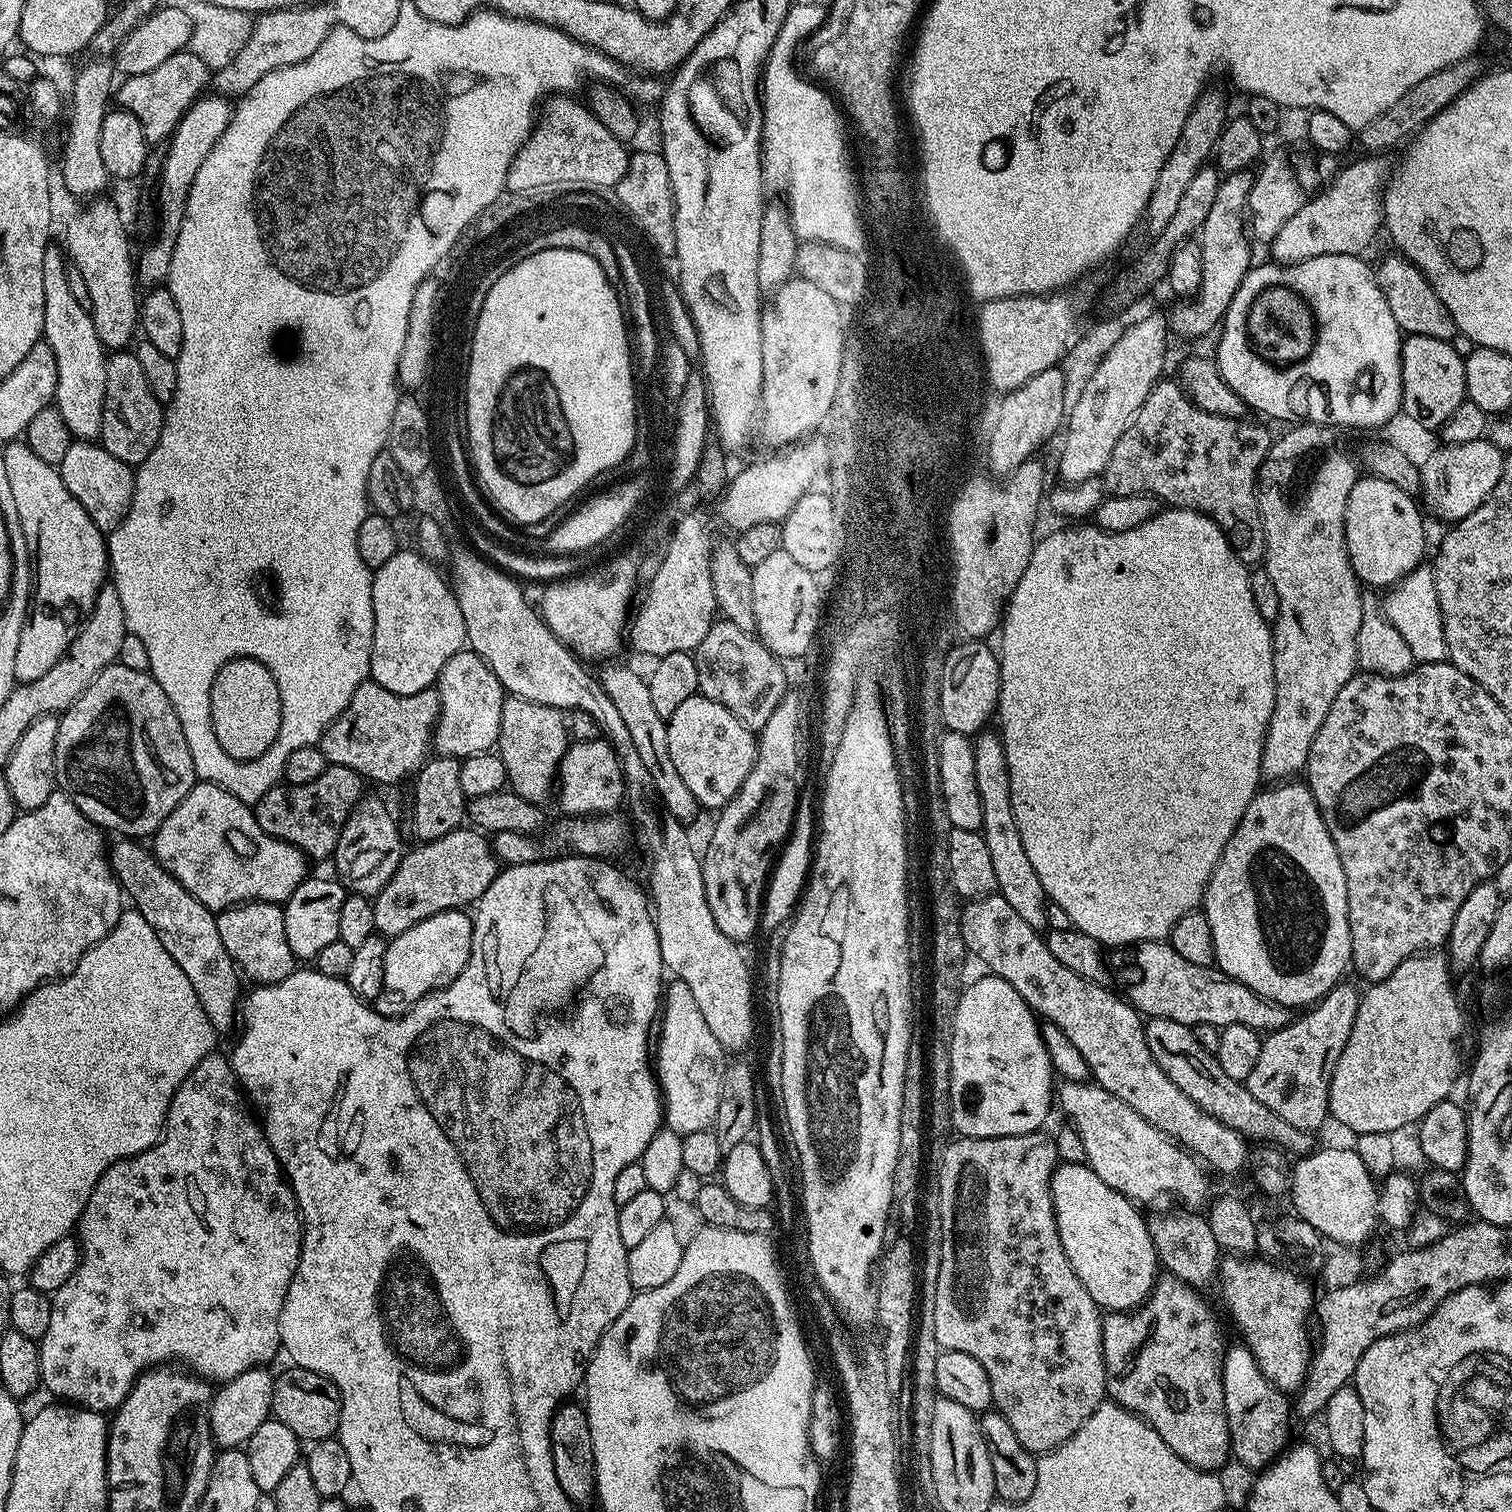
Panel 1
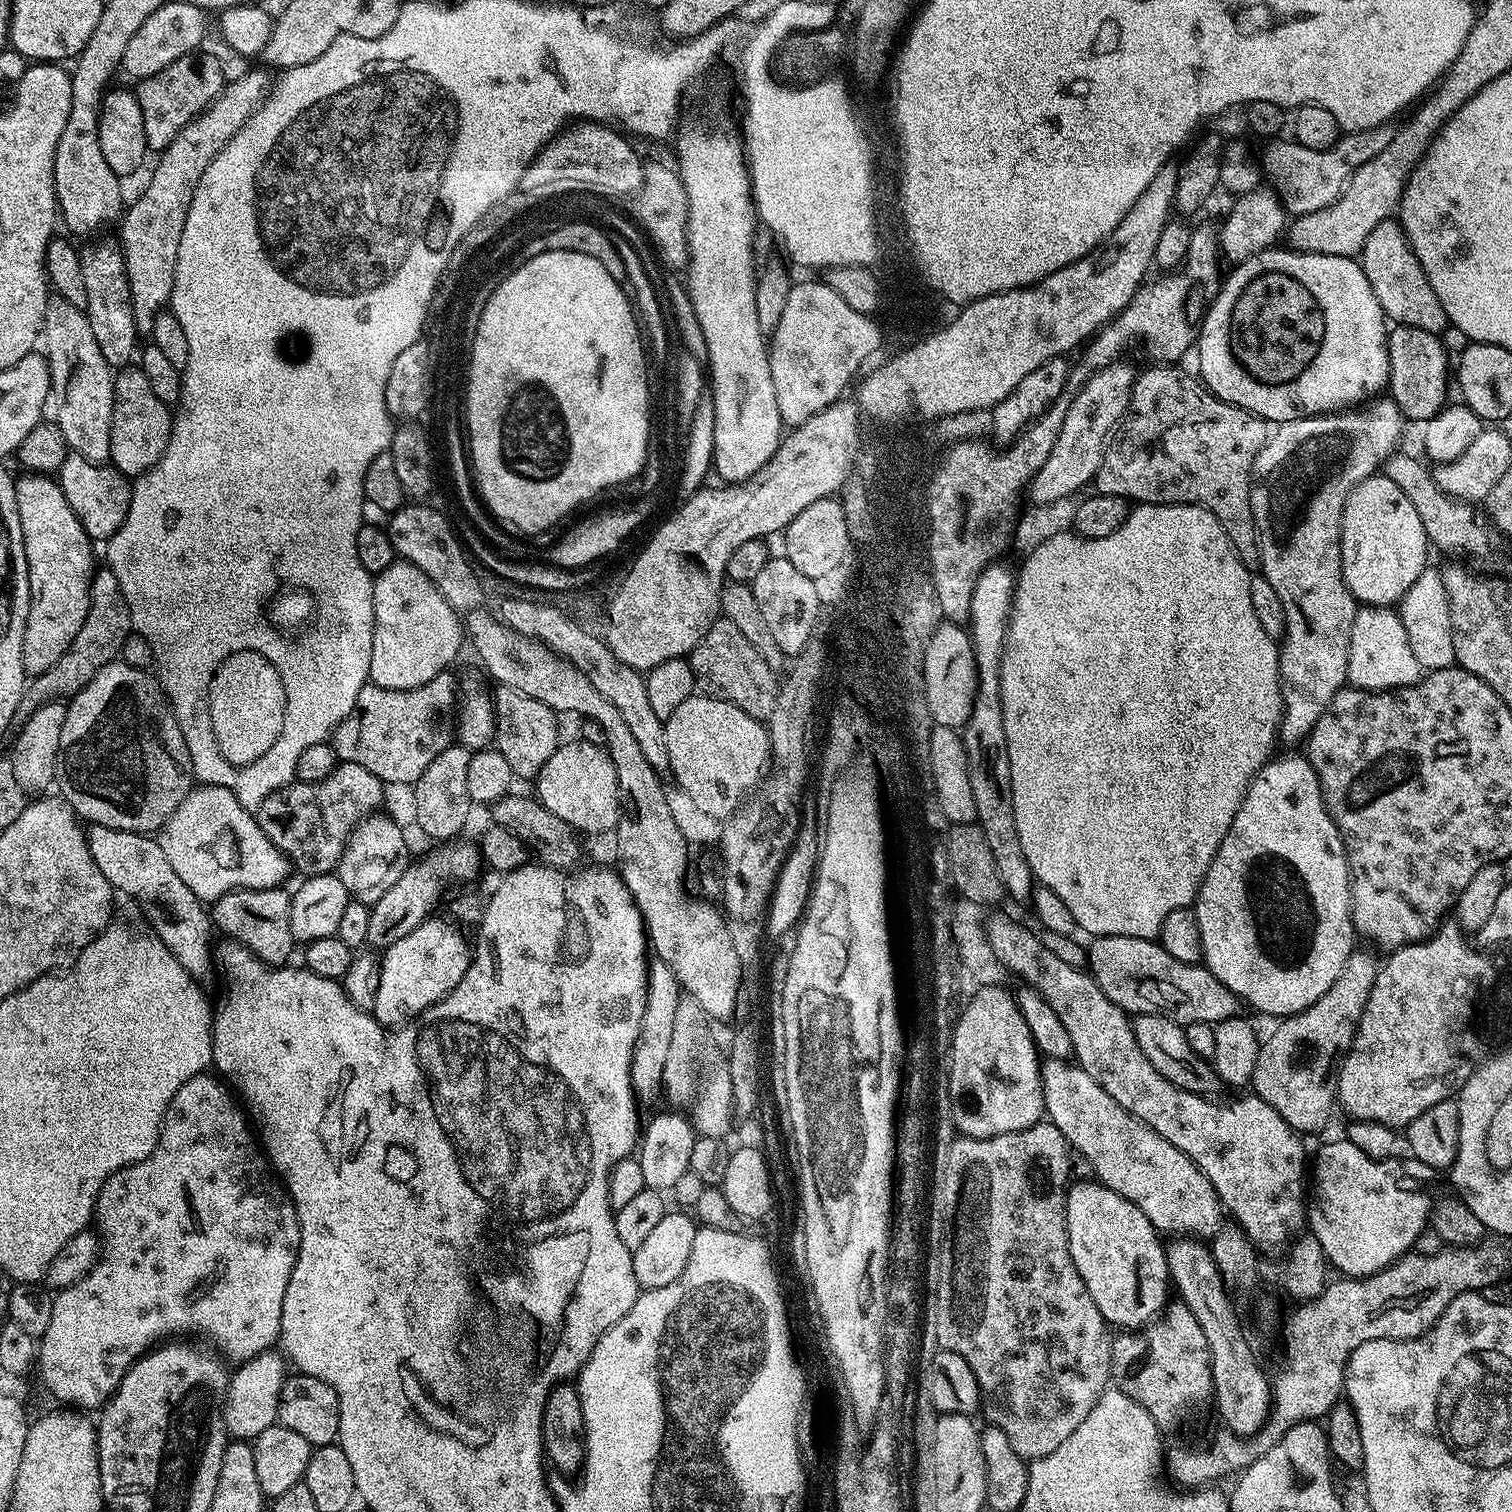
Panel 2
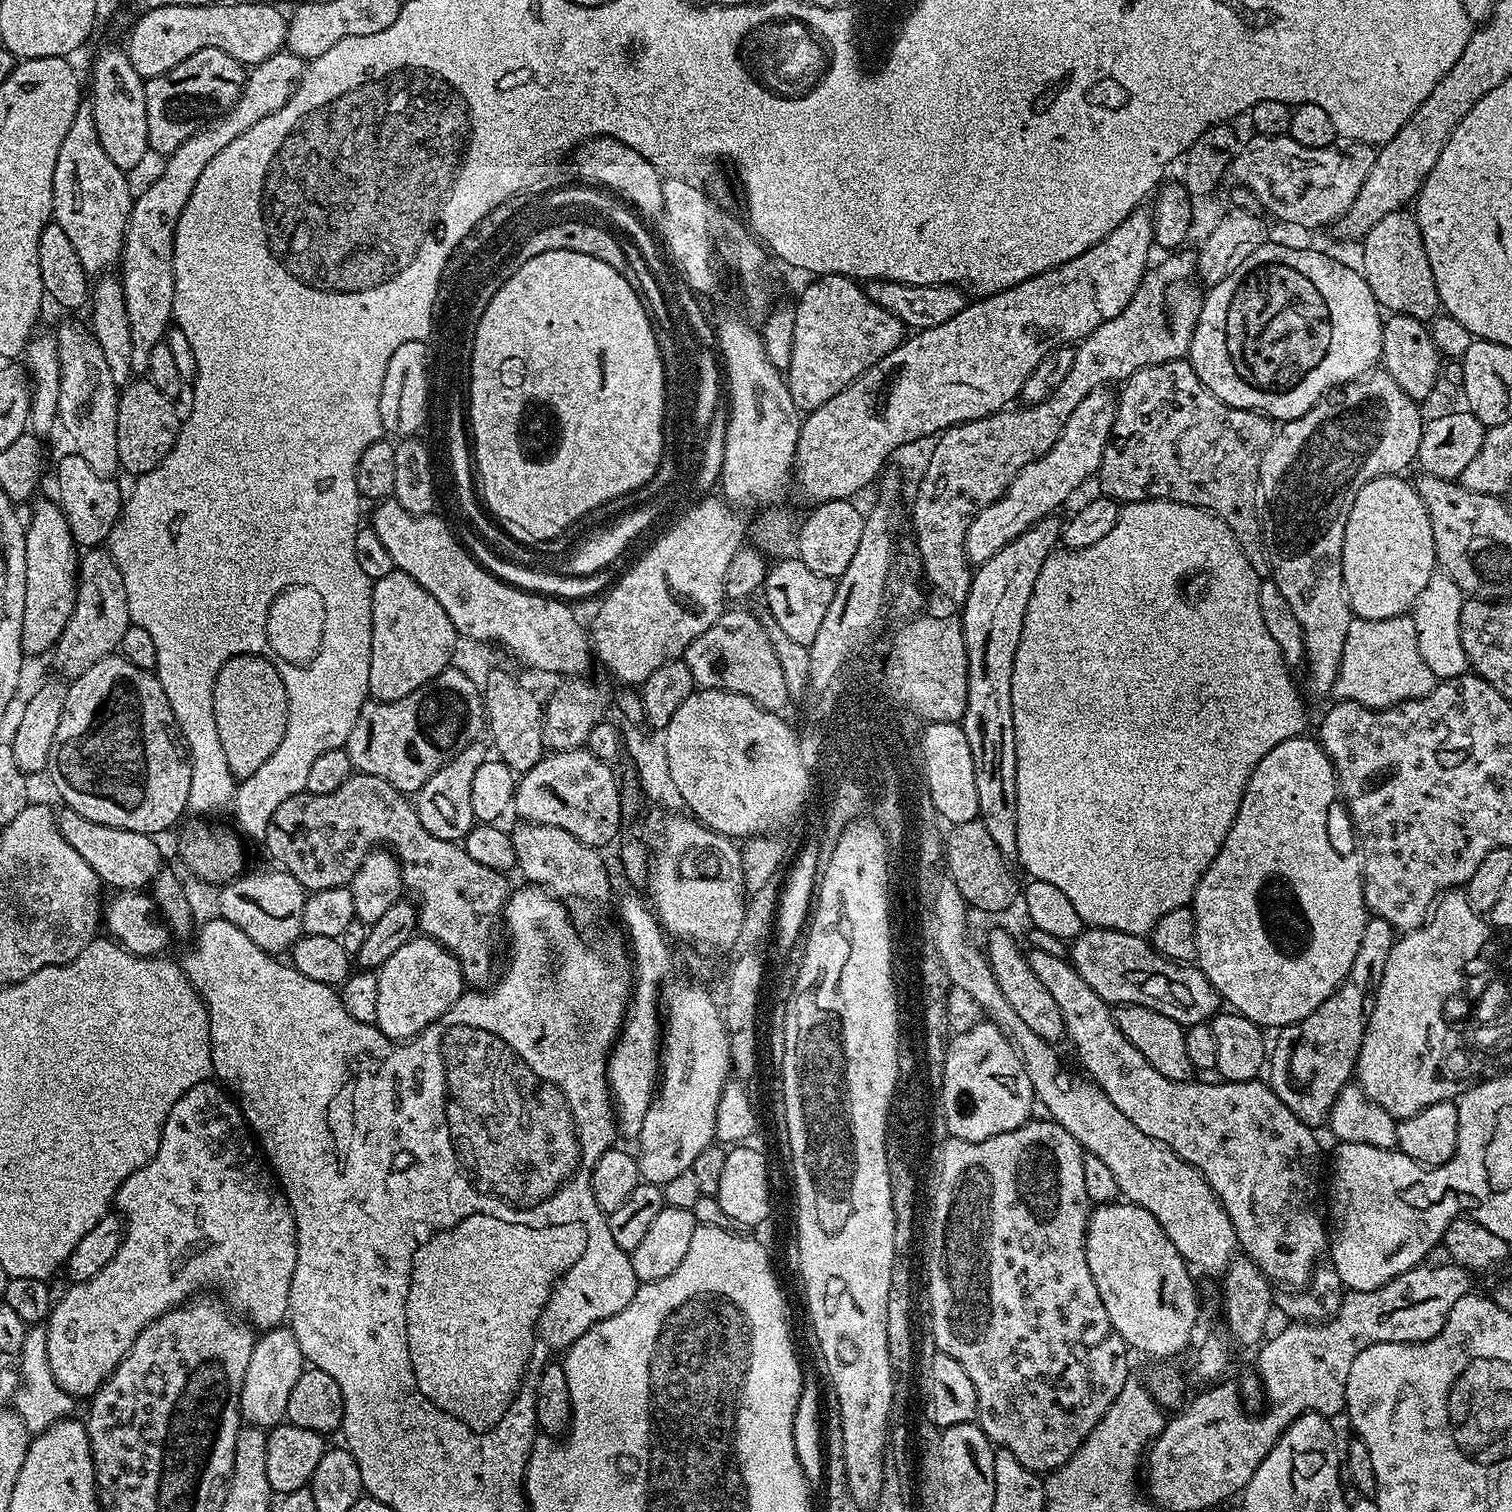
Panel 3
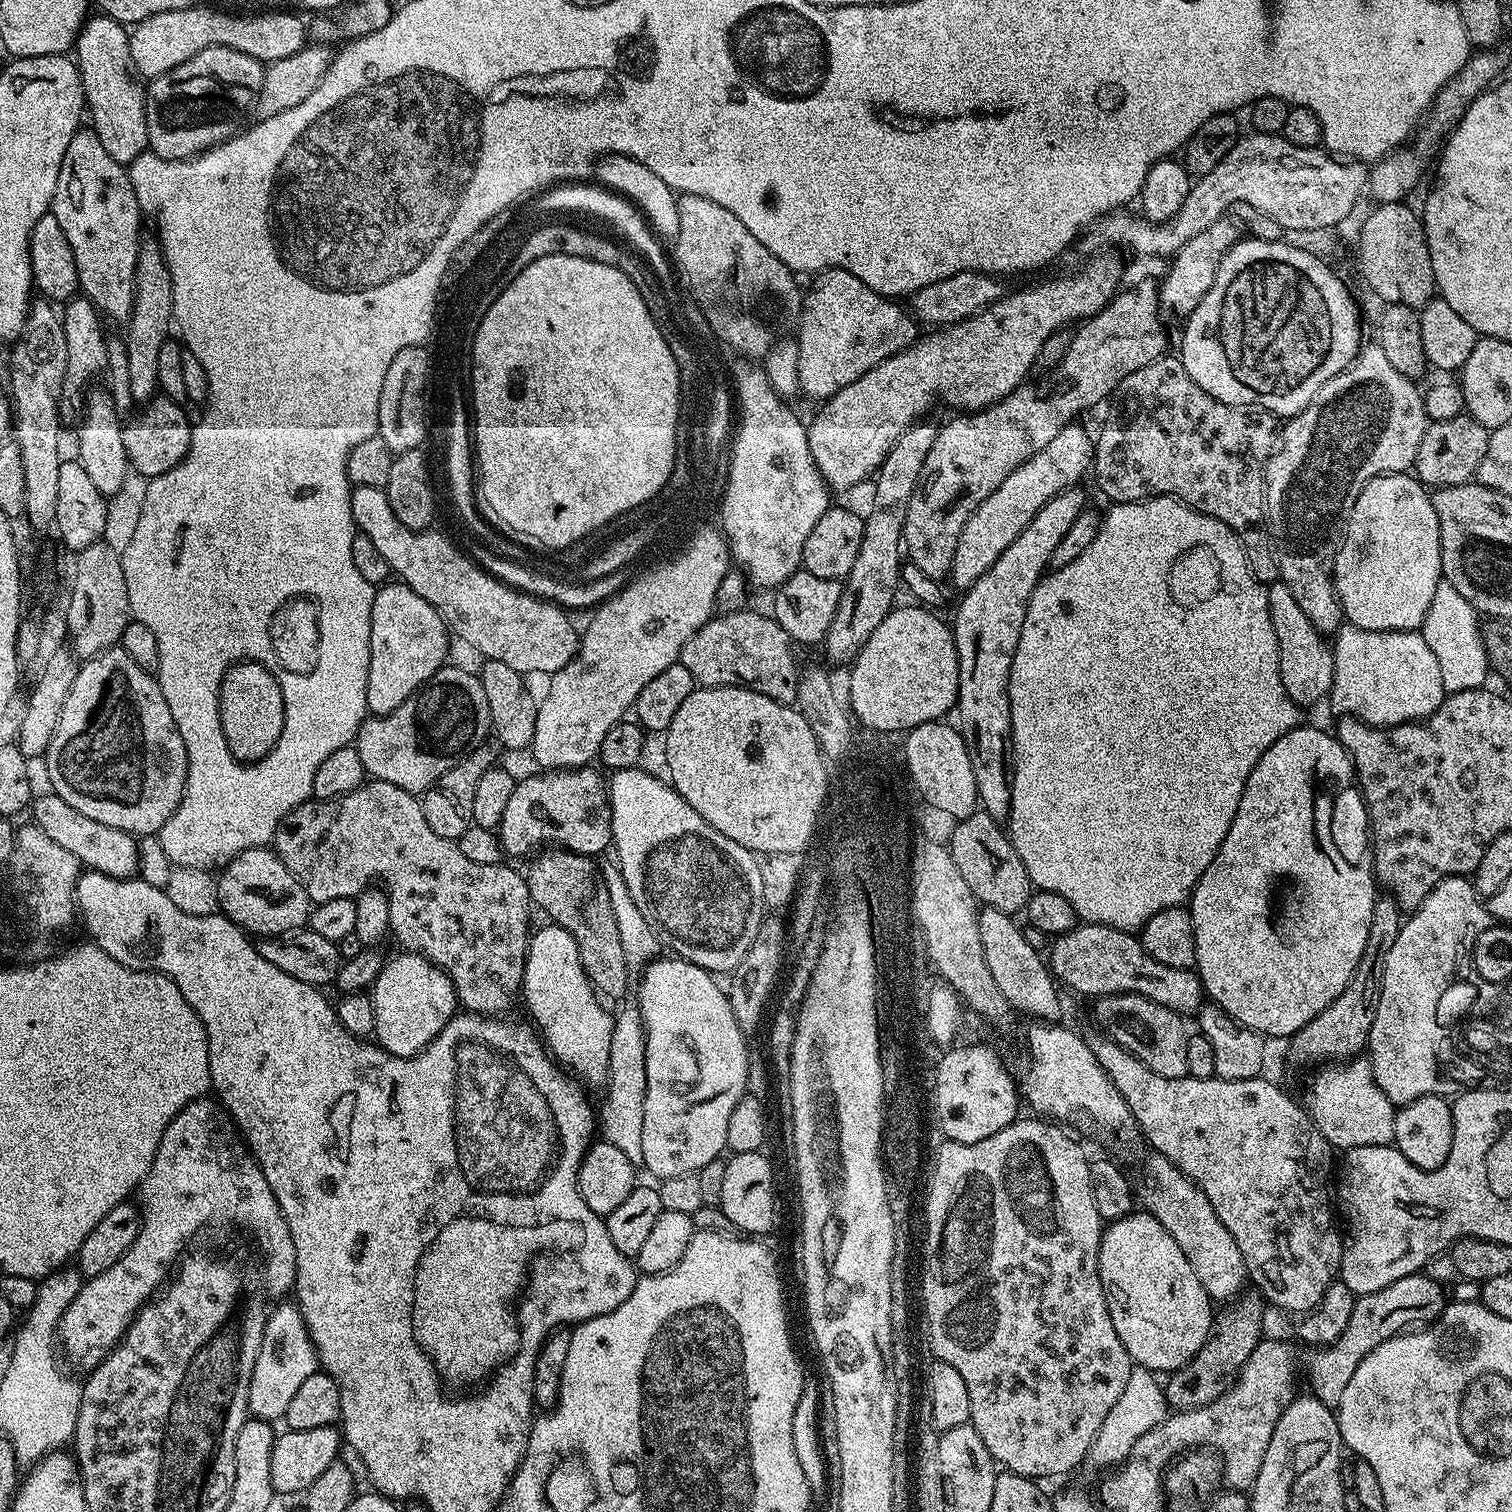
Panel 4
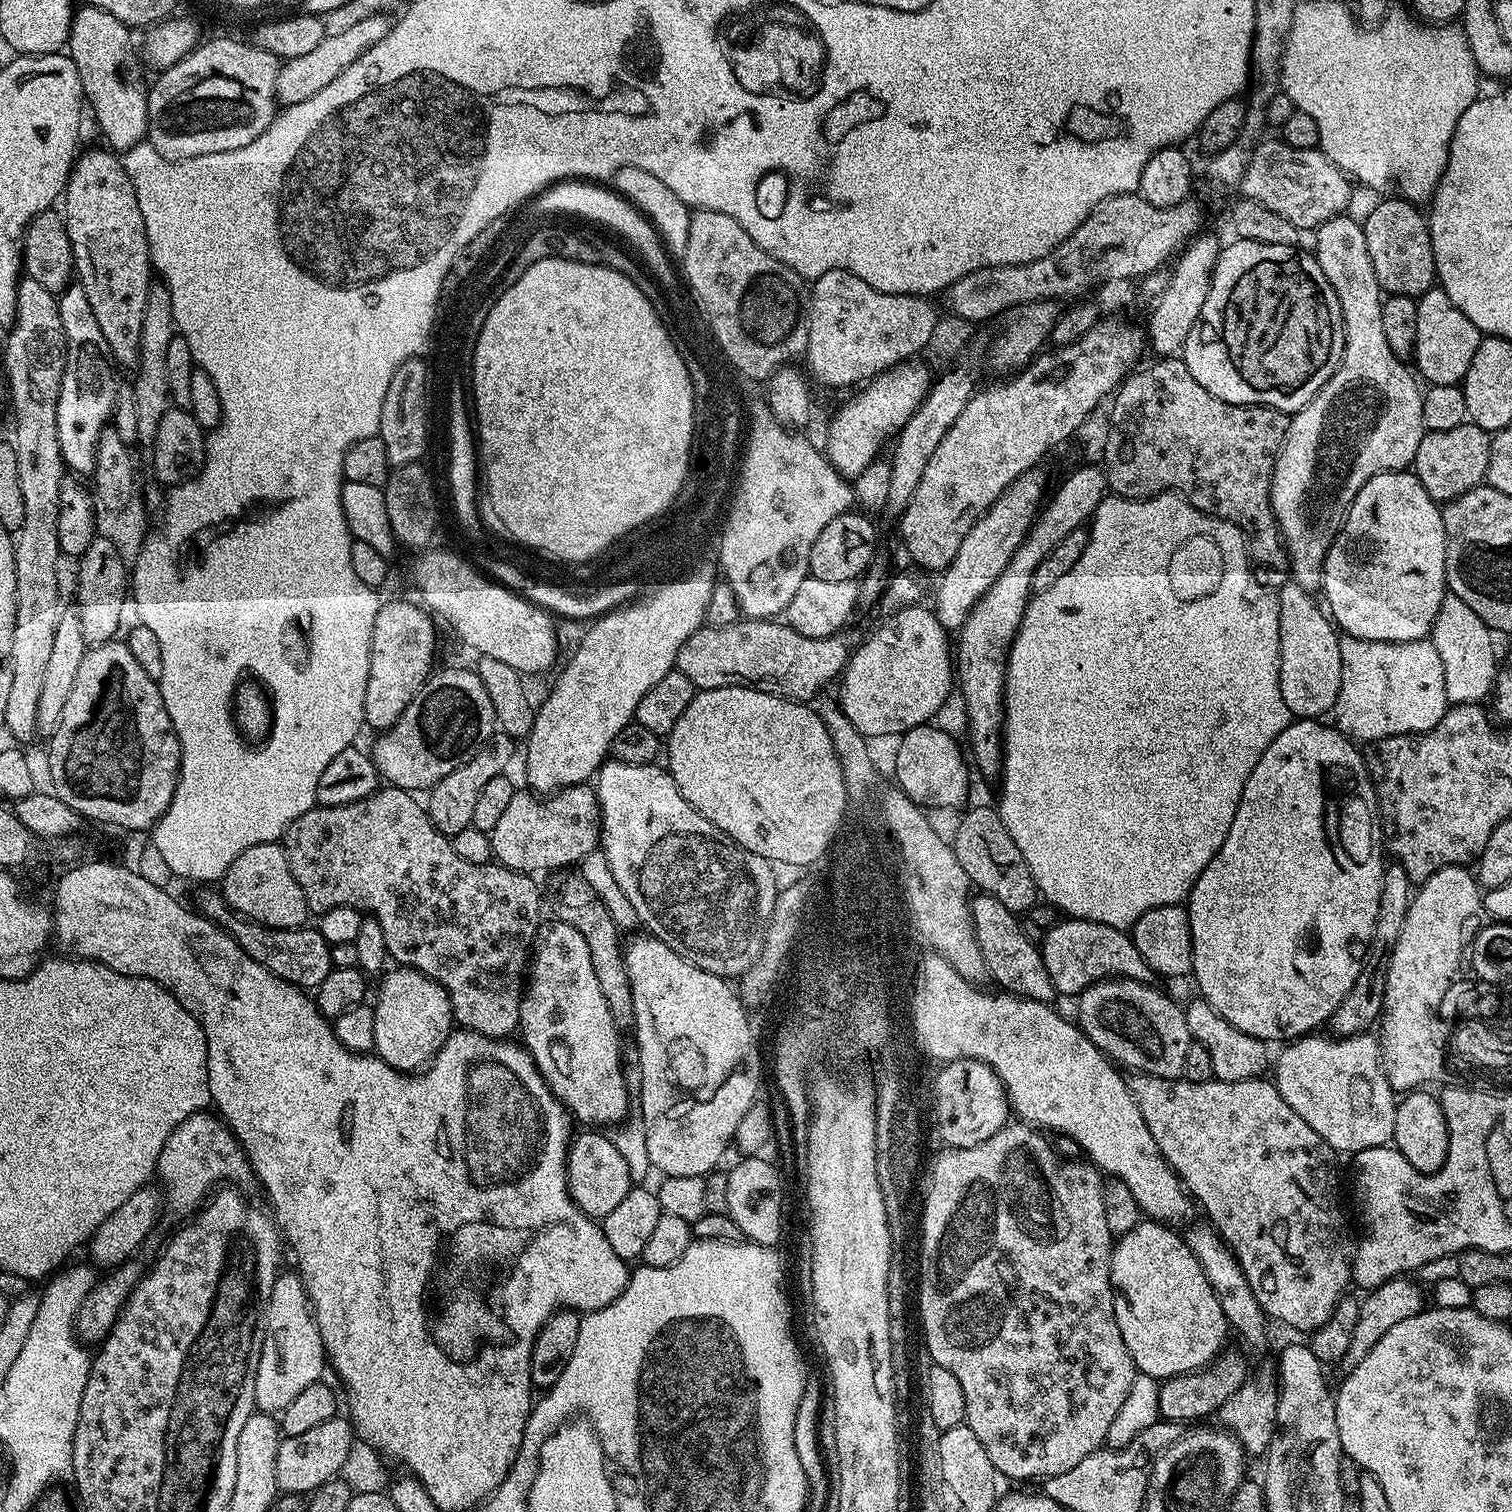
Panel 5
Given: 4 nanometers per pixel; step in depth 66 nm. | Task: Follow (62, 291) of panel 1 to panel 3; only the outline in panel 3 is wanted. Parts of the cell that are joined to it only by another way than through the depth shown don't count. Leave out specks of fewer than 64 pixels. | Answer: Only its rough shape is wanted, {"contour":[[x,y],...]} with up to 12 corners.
{"contour":[[87,327],[55,329],[58,424],[115,477],[120,388]]}

